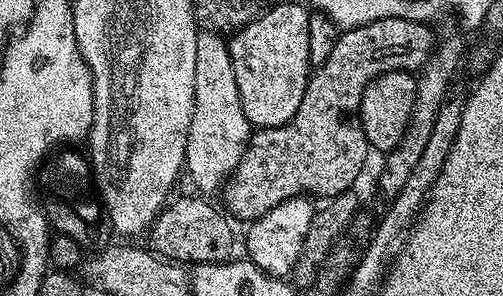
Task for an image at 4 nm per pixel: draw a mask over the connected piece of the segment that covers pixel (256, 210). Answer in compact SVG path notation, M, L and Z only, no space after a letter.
M386 18L370 22L369 25L343 30L340 33L341 37L333 43L328 58L317 69L315 66L314 72L309 76L308 86L302 95L302 103L298 103L298 111L292 116L292 120L278 127L256 129L249 136L248 146L244 148L238 167L232 170L224 183L222 198L224 197L225 206L223 205L223 208L237 222L240 220L244 221L243 223L251 223L257 221L262 215L266 215L266 211L278 207L278 203L291 197L311 195L313 198L331 199L337 197L339 193L349 192L353 188L352 184L359 179L360 172L368 161L368 153L370 154L370 146L360 122L362 95L368 84L378 75L395 69L405 71L423 69L434 52L434 37L432 41L430 29L422 22Z

